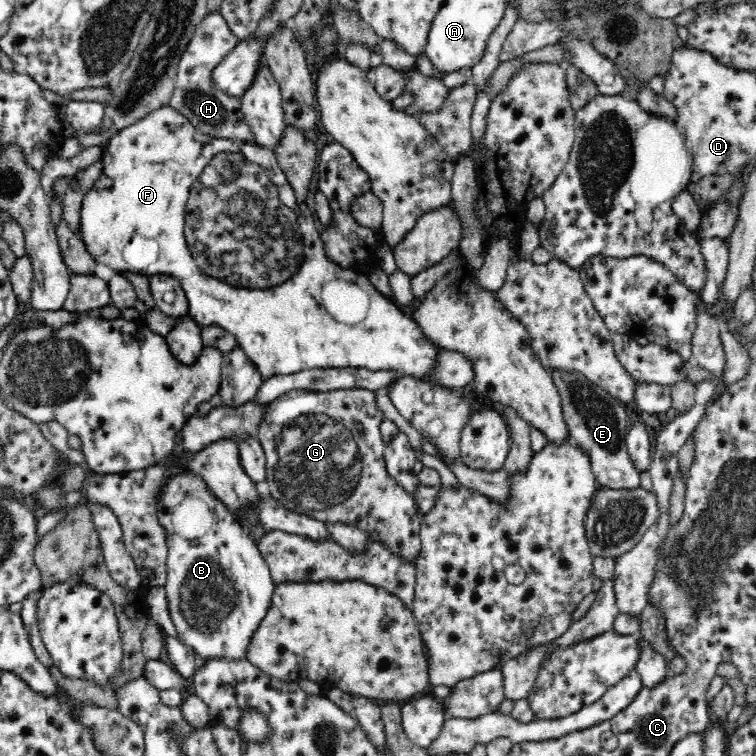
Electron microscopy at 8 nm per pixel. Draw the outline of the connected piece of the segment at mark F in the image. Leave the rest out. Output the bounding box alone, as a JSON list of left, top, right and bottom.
[81,106,442,386]

